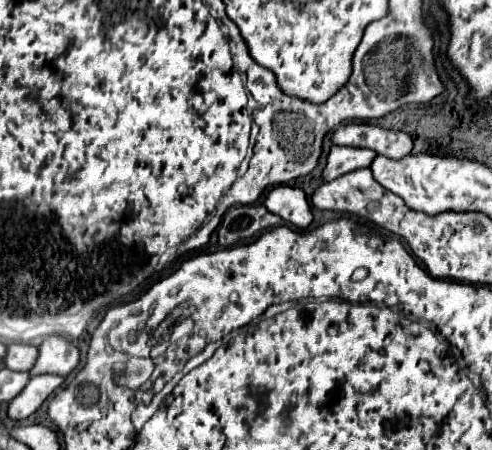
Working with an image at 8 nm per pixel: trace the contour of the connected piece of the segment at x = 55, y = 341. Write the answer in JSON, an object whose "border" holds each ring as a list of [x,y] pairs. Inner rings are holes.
{"border":[[[50,336],[38,346],[38,358],[28,372],[30,376],[38,374],[56,374],[56,376],[68,376],[80,360],[78,348],[62,336]]]}

